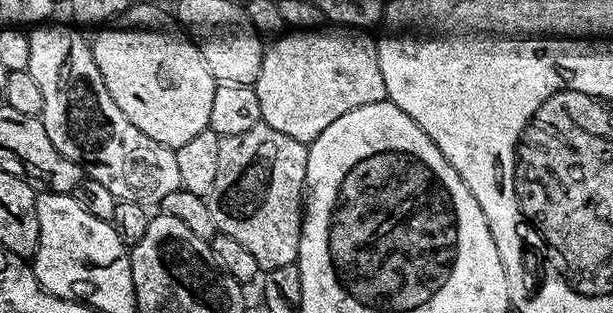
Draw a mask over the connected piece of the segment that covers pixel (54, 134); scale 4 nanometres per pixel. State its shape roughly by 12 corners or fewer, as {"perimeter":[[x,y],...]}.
{"perimeter":[[27,32],[49,142],[116,200],[162,205],[175,149],[113,102],[88,37]]}

